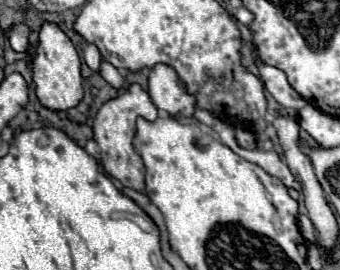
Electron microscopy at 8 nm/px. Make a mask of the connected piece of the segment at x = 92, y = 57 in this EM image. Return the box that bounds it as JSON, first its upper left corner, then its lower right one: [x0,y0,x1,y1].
[84,44,102,72]

